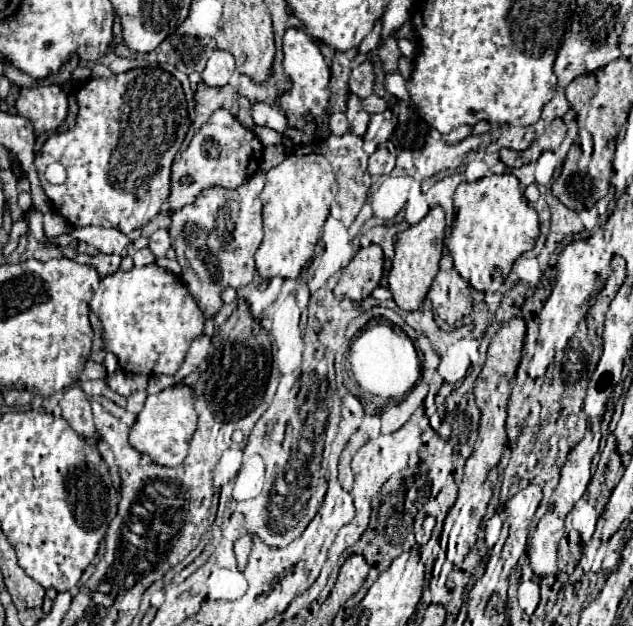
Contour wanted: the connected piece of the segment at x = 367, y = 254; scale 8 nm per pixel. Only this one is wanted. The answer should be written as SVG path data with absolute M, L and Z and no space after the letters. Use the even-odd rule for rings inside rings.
M378 245L362 247L354 259L342 269L342 277L334 287L334 297L338 301L366 299L382 277L382 249Z

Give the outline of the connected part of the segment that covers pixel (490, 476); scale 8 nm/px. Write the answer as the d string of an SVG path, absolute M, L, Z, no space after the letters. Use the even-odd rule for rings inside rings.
M512 317L508 323L502 325L502 329L494 335L490 347L488 347L488 357L486 363L476 379L476 387L474 387L474 397L476 397L476 405L482 413L480 417L480 435L474 443L474 453L470 455L470 459L466 461L466 473L464 473L464 481L460 483L458 489L458 499L454 503L454 507L448 511L448 517L444 521L446 531L450 527L454 527L454 531L462 537L466 535L466 547L468 543L474 545L474 533L480 527L482 517L486 515L486 505L492 497L492 487L498 479L498 463L506 445L506 407L510 401L510 393L516 381L516 369L522 357L522 345L524 345L524 335L526 335L526 323L522 317Z

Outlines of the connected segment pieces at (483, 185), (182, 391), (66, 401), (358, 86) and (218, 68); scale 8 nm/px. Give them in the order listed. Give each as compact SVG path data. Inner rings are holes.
M512 173L488 175L474 183L460 183L454 193L454 209L456 221L448 241L454 269L476 291L498 291L512 269L512 263L536 245L540 235L536 211L528 207L520 183Z
M168 387L156 395L148 395L144 409L138 413L136 423L130 429L128 443L142 455L148 455L152 463L162 467L180 465L192 441L192 435L198 429L198 415L194 411L194 399L190 387Z
M68 387L60 399L60 409L62 417L68 421L68 425L80 433L82 437L96 435L94 421L92 421L92 409L90 409L90 399L80 387Z
M364 61L350 73L350 91L360 99L366 99L368 95L372 95L372 89L374 89L374 69L370 61Z
M218 49L208 59L206 69L202 71L202 79L210 87L222 87L228 83L232 71L234 71L234 55L224 49Z

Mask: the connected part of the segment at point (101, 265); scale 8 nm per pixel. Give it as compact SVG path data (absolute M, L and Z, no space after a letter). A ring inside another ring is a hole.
M98 253L94 257L90 255L78 255L76 261L78 263L86 263L86 265L92 265L102 277L110 275L110 273L116 273L118 267L120 267L120 255L104 255L104 253Z

